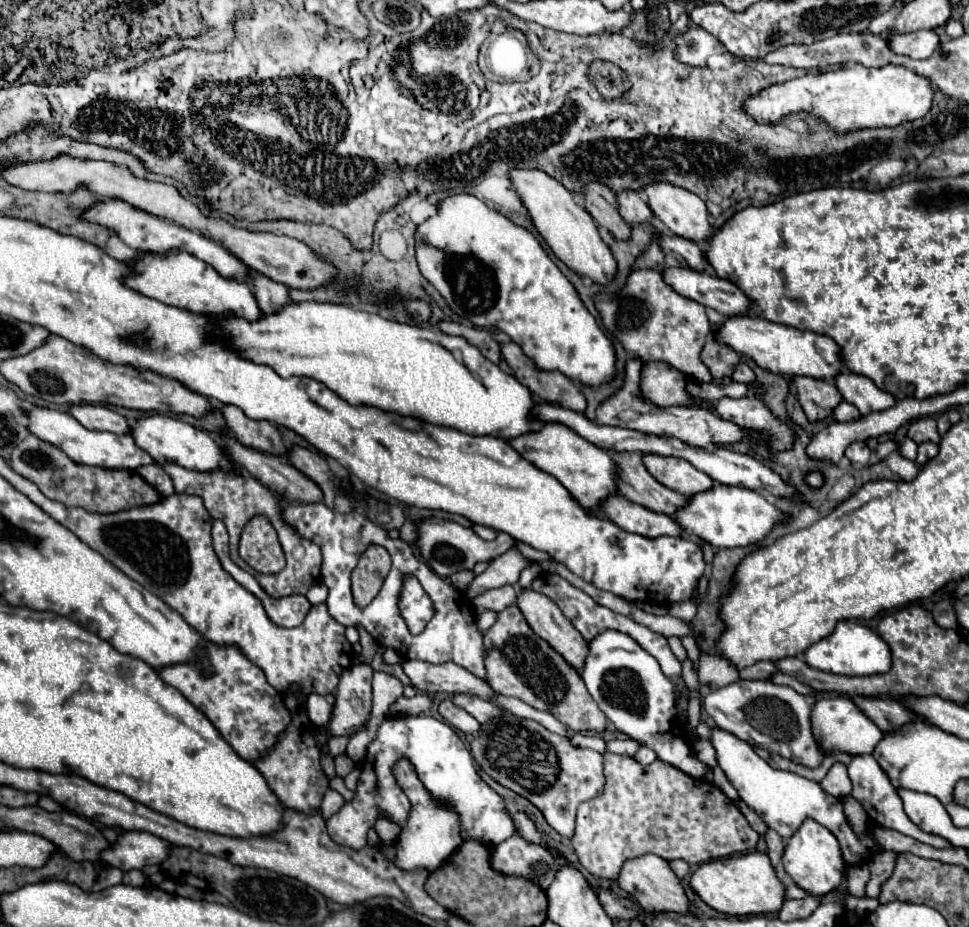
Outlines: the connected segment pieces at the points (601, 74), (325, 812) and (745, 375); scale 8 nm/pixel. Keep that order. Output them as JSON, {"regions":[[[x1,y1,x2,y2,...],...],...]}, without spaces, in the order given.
{"regions":[[[607,61,591,63,589,65,589,75,593,77,599,93,609,101,621,97,631,87,625,73,617,65,607,63]],[[329,789,327,793,325,793,325,797,323,797,323,803,321,803,321,817,323,819,329,819,335,811,339,811,339,807,343,805,343,797,341,795,335,795,333,793,333,789]],[[739,363,739,365,733,369,731,379,733,379,733,381,737,381,737,383,751,383,751,381,755,379,755,375,753,375,753,371,749,369,749,365]]]}

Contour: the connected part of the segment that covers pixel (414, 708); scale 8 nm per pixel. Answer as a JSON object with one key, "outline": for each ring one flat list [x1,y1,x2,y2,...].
{"outline":[[415,695,413,699,401,697,401,705,395,701,395,703,391,705,389,713,391,713,391,715,395,715,395,713,421,715,421,713,425,713,429,707,431,707,431,699,429,699,429,695]]}

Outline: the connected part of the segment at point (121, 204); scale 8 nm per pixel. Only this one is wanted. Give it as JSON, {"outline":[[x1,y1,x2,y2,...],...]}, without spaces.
{"outline":[[103,201,103,203,97,203,93,205,89,211,85,211,83,215,87,221,93,221,93,223,99,223,111,231,117,233,117,237,127,243,129,247,137,249,137,251,143,251,143,253,155,253,155,255,165,255,169,253,171,249,179,249,179,251,185,251,189,255,195,255,197,259,209,263,221,277,229,277,229,279,237,279,237,281,249,281,249,267,233,257,233,253,229,253,223,245,203,237,203,235,197,235,181,225,171,225,167,221,161,221,157,219,155,215,151,213,145,213,145,211,139,211,135,207,131,207,129,203,125,201]]}

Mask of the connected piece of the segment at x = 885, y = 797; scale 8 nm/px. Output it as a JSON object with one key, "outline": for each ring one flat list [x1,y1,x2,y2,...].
{"outline":[[855,755,853,761,849,763,849,779,853,783,853,791,851,795,865,807,867,815,881,827,887,827,887,829,897,829,899,833,905,833,921,843,927,843,931,847,937,847,937,849,945,849,945,847,951,847,949,841,945,841,943,837,937,837,937,835,929,835,925,831,921,831,903,811,903,801,901,797,897,795,897,789,891,785,887,773,881,769,881,765,875,761,873,755]]}

